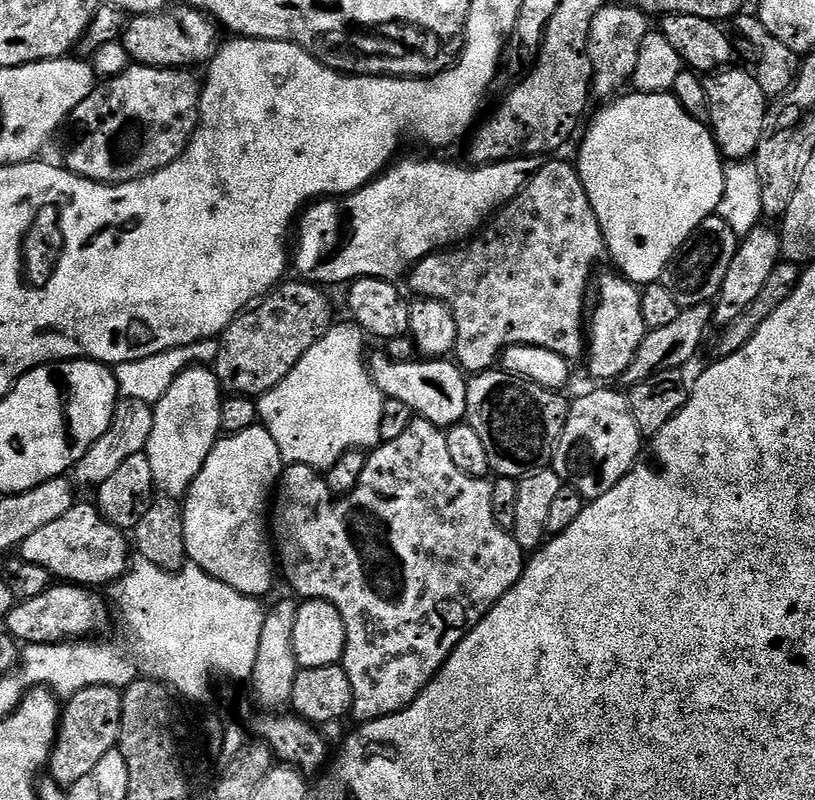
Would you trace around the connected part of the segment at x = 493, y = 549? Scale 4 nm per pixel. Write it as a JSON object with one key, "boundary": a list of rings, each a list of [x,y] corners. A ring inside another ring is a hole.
{"boundary":[[[419,418],[413,419],[410,426],[406,426],[406,434],[393,440],[385,440],[368,456],[366,462],[366,470],[362,470],[362,478],[358,478],[358,486],[354,486],[354,490],[350,490],[346,495],[334,499],[332,491],[328,489],[327,479],[317,469],[310,466],[302,466],[301,464],[289,464],[280,474],[280,479],[274,489],[274,499],[270,504],[270,536],[274,541],[274,552],[278,557],[278,568],[288,579],[288,584],[297,592],[297,597],[304,600],[325,600],[330,602],[338,610],[338,614],[342,614],[342,622],[346,622],[346,650],[344,651],[344,659],[342,667],[346,670],[346,674],[350,678],[350,686],[352,687],[352,711],[351,719],[356,719],[360,724],[368,724],[371,720],[378,718],[386,718],[398,714],[402,710],[406,710],[411,706],[422,694],[422,690],[426,690],[426,686],[432,679],[439,674],[445,662],[450,658],[450,654],[460,645],[462,638],[466,638],[466,634],[470,634],[470,630],[474,630],[474,626],[478,626],[478,622],[482,622],[482,618],[492,609],[495,604],[503,597],[511,588],[515,586],[520,579],[524,577],[524,566],[526,563],[526,553],[522,546],[518,546],[518,542],[512,537],[511,531],[502,526],[498,526],[498,518],[494,518],[494,498],[492,497],[492,484],[487,479],[471,476],[470,474],[462,474],[462,470],[458,470],[458,466],[454,466],[454,461],[450,458],[450,450],[446,447],[446,438],[444,432],[437,428],[435,424],[431,424],[428,420]]]}

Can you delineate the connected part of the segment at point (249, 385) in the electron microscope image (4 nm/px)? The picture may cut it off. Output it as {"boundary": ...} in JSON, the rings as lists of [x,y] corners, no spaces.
{"boundary":[[[296,278],[290,280],[277,284],[259,303],[241,312],[219,337],[220,349],[216,352],[214,371],[216,381],[225,393],[259,398],[274,390],[274,386],[278,386],[278,382],[282,382],[282,378],[286,378],[286,374],[290,374],[290,370],[298,366],[302,354],[306,354],[306,350],[310,350],[310,346],[314,346],[314,342],[325,336],[332,327],[334,317],[332,304],[324,293],[327,291],[311,282],[301,282]]]}

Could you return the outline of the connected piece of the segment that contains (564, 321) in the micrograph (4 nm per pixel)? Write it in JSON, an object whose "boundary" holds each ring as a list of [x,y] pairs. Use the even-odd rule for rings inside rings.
{"boundary":[[[558,158],[549,159],[552,160],[549,164],[548,161],[541,163],[538,174],[534,174],[534,178],[530,178],[530,182],[525,188],[492,217],[487,227],[475,239],[463,246],[453,246],[447,250],[431,252],[426,258],[419,260],[406,277],[406,283],[416,291],[417,297],[441,300],[446,306],[450,306],[450,310],[454,314],[454,322],[458,326],[454,360],[465,373],[487,372],[499,361],[507,348],[522,346],[523,344],[554,350],[554,354],[562,354],[562,358],[566,358],[569,362],[576,362],[579,356],[581,359],[585,355],[586,308],[584,312],[584,299],[588,296],[588,283],[592,280],[592,271],[595,270],[596,263],[602,258],[605,259],[606,256],[604,235],[602,234],[602,226],[598,226],[598,214],[594,214],[594,210],[590,206],[590,198],[584,189],[584,183],[580,181],[579,167],[575,163],[567,164],[564,160],[554,159]]]}

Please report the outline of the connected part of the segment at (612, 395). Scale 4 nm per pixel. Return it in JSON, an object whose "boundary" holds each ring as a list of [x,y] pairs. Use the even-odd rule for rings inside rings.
{"boundary":[[[608,386],[597,388],[600,388],[597,392],[588,392],[571,401],[568,421],[551,462],[565,485],[578,490],[588,502],[597,500],[606,490],[614,490],[642,456],[642,437],[627,395],[623,391],[611,392]]]}

